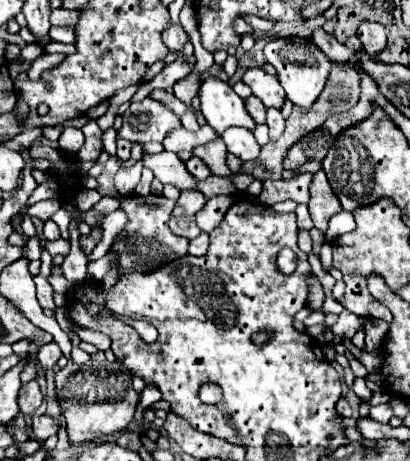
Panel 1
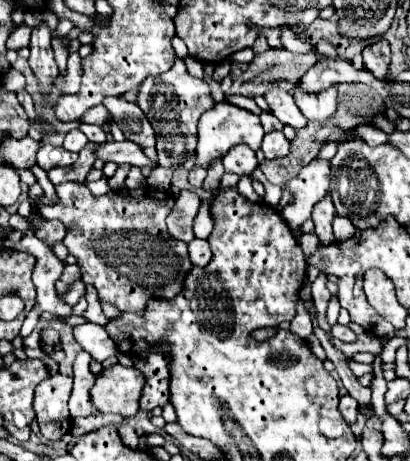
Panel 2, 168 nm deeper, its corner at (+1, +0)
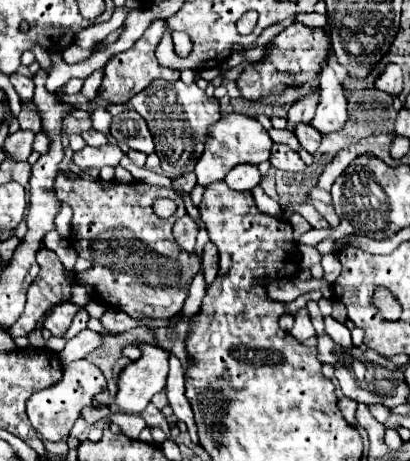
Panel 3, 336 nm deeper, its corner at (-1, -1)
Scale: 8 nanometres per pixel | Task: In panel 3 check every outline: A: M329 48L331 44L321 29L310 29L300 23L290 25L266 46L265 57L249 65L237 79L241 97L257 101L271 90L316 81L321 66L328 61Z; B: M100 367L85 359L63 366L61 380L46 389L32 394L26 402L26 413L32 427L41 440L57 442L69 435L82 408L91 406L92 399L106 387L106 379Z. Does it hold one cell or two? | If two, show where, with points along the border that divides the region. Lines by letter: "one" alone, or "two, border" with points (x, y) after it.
A: one
B: one

